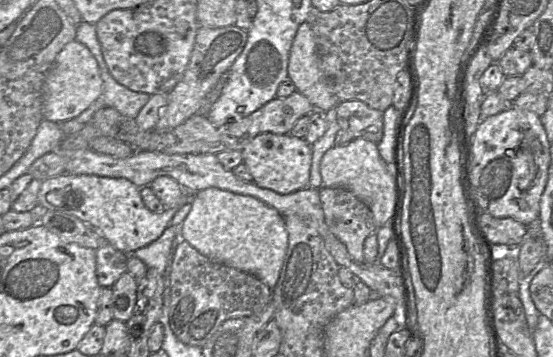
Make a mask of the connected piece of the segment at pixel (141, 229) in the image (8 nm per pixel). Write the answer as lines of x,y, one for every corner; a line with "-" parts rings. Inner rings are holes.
61,174
42,181
37,210
71,214
97,229
107,243
125,254
131,254
136,249
156,240
170,224
176,211
191,202
193,194
195,193
187,193
180,204
174,207
164,208
160,213
153,213
145,207
140,196
140,188
125,178

